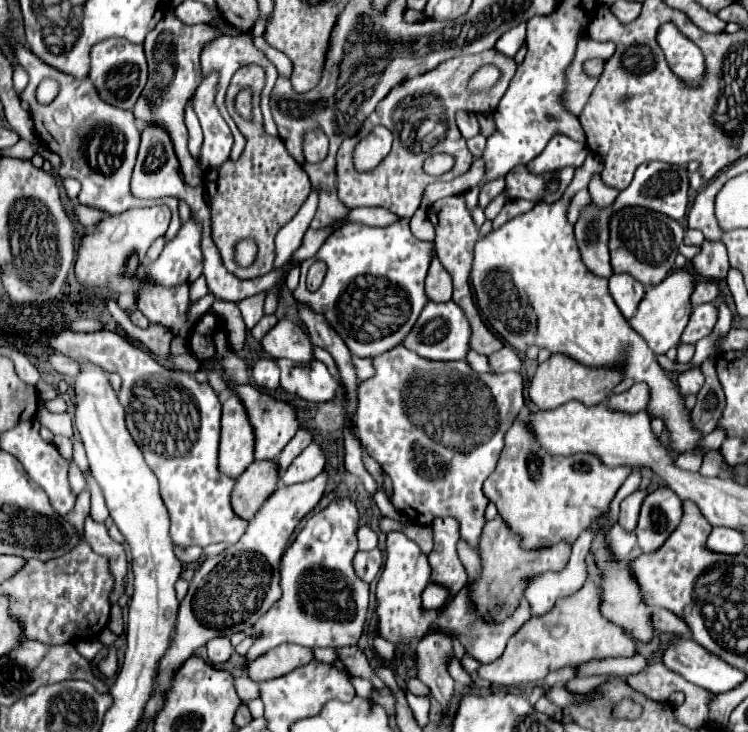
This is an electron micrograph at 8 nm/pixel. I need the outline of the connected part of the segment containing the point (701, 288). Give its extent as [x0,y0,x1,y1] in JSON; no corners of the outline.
[690,280,720,306]

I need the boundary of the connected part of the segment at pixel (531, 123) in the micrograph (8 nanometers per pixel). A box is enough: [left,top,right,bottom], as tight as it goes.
[480,6,596,186]

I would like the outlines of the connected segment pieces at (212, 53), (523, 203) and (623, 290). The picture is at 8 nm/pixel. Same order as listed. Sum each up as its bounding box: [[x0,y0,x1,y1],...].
[[200,34,278,160],[494,200,536,228],[610,274,646,320]]

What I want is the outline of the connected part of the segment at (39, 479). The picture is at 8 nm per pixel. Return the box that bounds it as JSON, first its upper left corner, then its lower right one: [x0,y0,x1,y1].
[2,420,74,516]

